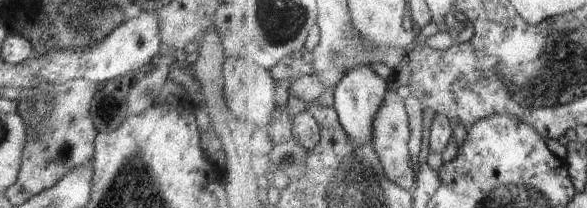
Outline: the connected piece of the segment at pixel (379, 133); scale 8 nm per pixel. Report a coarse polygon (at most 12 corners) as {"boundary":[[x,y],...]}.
{"boundary":[[393,88],[376,120],[372,141],[386,176],[413,191],[405,99]]}

